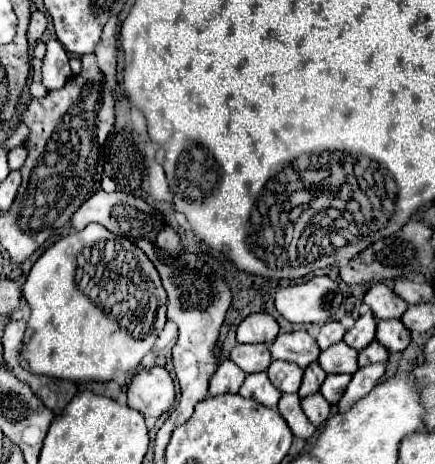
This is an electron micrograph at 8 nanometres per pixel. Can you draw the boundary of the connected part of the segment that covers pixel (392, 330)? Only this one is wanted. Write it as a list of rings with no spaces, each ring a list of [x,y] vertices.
[[[399,319],[377,321],[377,341],[385,345],[389,353],[397,353],[409,345],[411,333]]]

